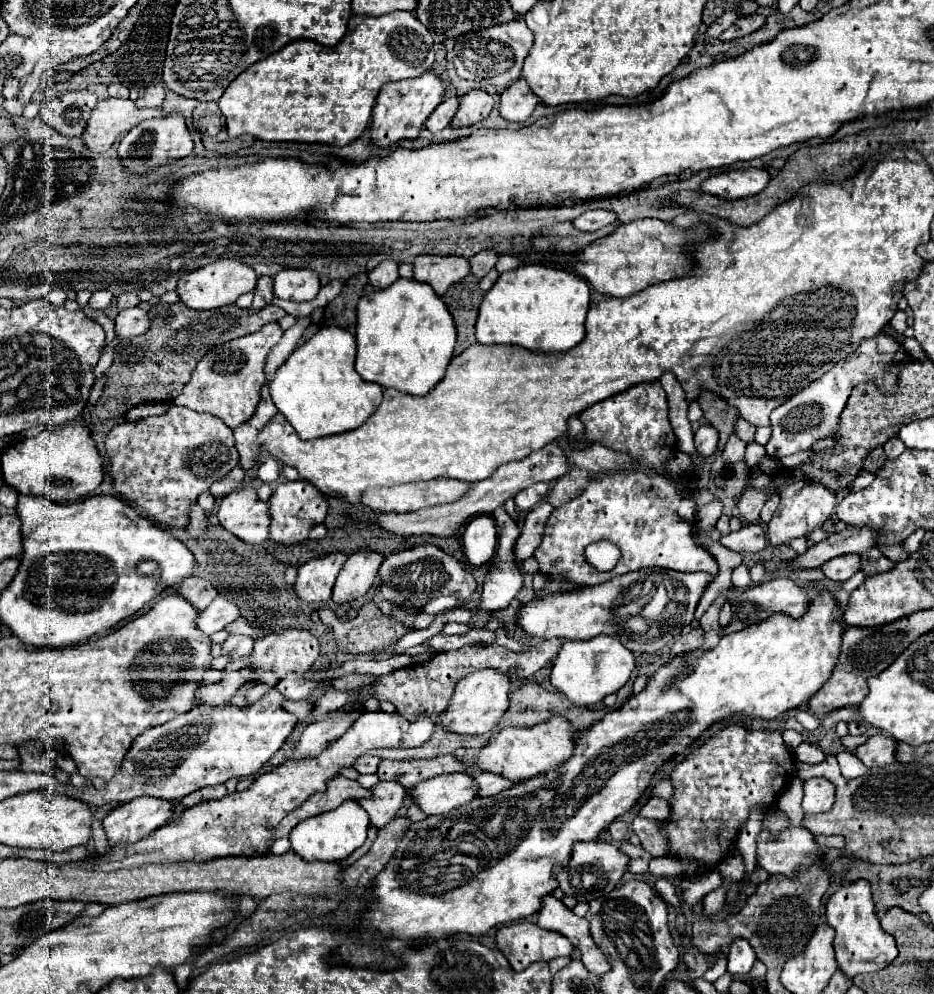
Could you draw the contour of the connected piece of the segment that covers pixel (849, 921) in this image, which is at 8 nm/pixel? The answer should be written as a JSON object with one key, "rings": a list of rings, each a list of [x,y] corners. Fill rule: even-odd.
{"rings":[[[853,882],[849,886],[841,886],[837,890],[827,906],[825,906],[825,916],[829,926],[835,928],[835,956],[839,968],[849,976],[857,976],[861,972],[877,972],[889,966],[897,958],[897,946],[891,934],[887,934],[879,918],[875,914],[875,906],[869,894],[869,882]]]}

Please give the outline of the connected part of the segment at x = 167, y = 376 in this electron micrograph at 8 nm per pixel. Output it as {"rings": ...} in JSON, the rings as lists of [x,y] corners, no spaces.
{"rings":[[[155,302],[149,310],[149,318],[153,318],[151,330],[137,338],[125,338],[119,342],[113,364],[103,374],[107,384],[91,410],[91,418],[123,418],[133,406],[145,402],[173,402],[189,382],[195,364],[203,358],[205,352],[223,342],[257,332],[265,324],[279,322],[283,316],[287,316],[287,312],[271,304],[261,310],[239,308],[237,304],[229,304],[217,310],[191,310],[183,306],[183,302]]]}

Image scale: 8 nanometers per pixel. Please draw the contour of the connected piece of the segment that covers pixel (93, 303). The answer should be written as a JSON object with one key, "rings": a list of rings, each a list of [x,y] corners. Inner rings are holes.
{"rings":[[[99,290],[99,292],[93,292],[91,300],[89,300],[89,308],[91,310],[105,310],[113,300],[113,294],[107,292],[107,290]]]}

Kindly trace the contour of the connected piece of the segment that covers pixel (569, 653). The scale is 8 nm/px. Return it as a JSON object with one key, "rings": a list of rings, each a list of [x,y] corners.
{"rings":[[[597,636],[589,642],[565,640],[551,668],[551,684],[567,696],[575,706],[591,706],[601,702],[607,694],[617,692],[631,676],[635,668],[635,658],[625,646],[611,636]]]}

